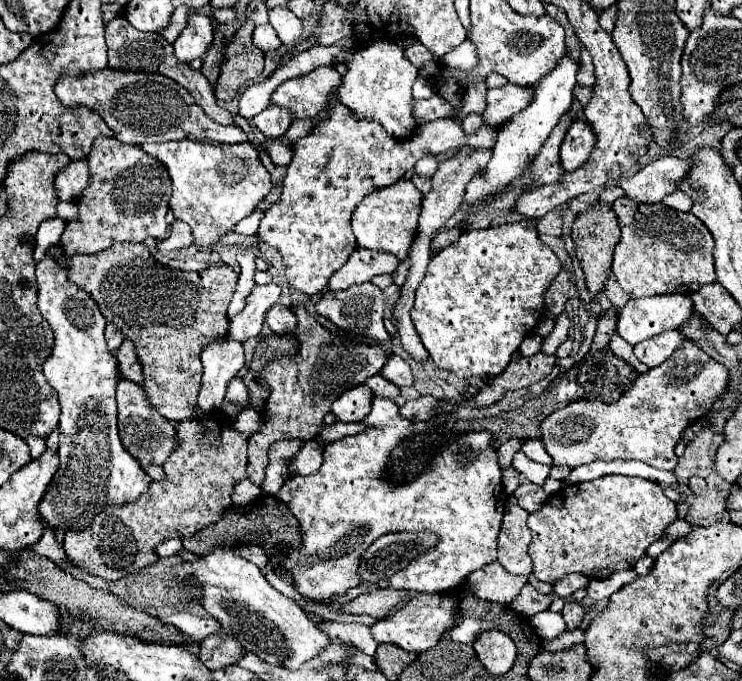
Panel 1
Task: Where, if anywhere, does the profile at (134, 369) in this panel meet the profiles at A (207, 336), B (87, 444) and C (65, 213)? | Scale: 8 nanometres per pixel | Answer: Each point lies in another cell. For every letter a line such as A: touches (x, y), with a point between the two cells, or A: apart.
A: touches (138, 357)
B: touches (118, 365)
C: apart

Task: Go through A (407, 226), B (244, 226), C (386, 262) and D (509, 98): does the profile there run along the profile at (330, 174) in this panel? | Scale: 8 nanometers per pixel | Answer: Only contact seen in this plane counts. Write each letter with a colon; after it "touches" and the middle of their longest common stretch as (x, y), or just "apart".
A: touches (358, 204)
B: touches (260, 223)
C: touches (340, 267)
D: touches (490, 125)

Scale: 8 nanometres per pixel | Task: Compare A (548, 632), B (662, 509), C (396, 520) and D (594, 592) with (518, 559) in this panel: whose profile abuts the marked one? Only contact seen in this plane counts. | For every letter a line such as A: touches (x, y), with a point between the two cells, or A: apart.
A: apart
B: touches (529, 543)
C: touches (499, 531)
D: apart

